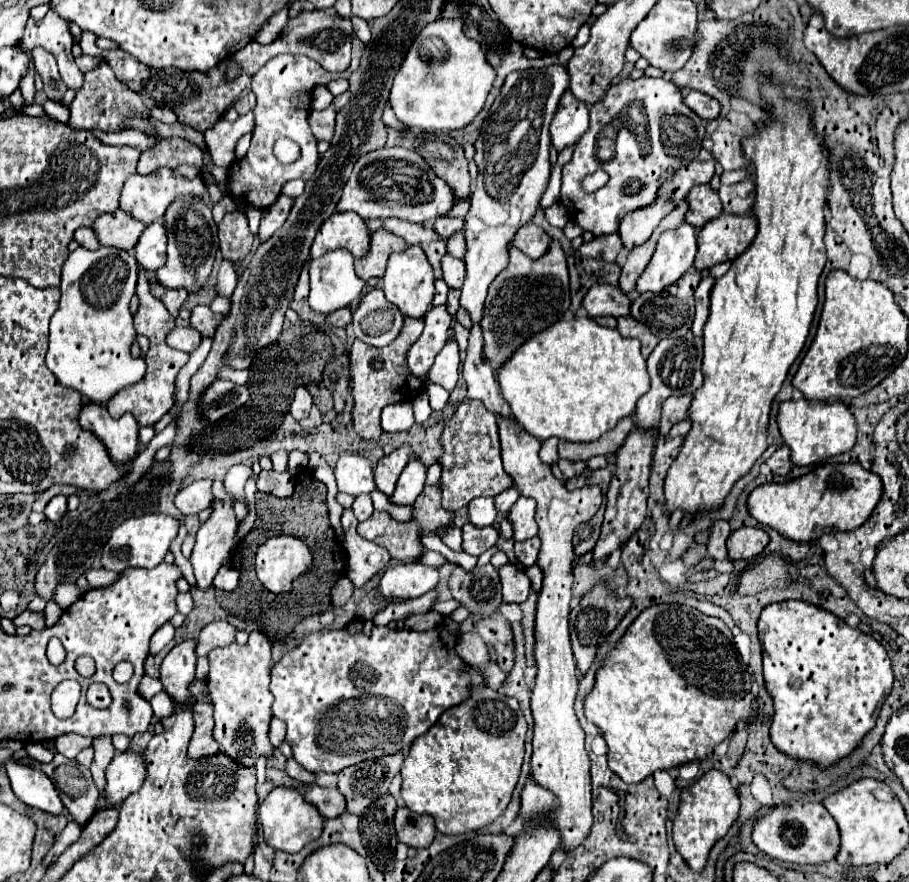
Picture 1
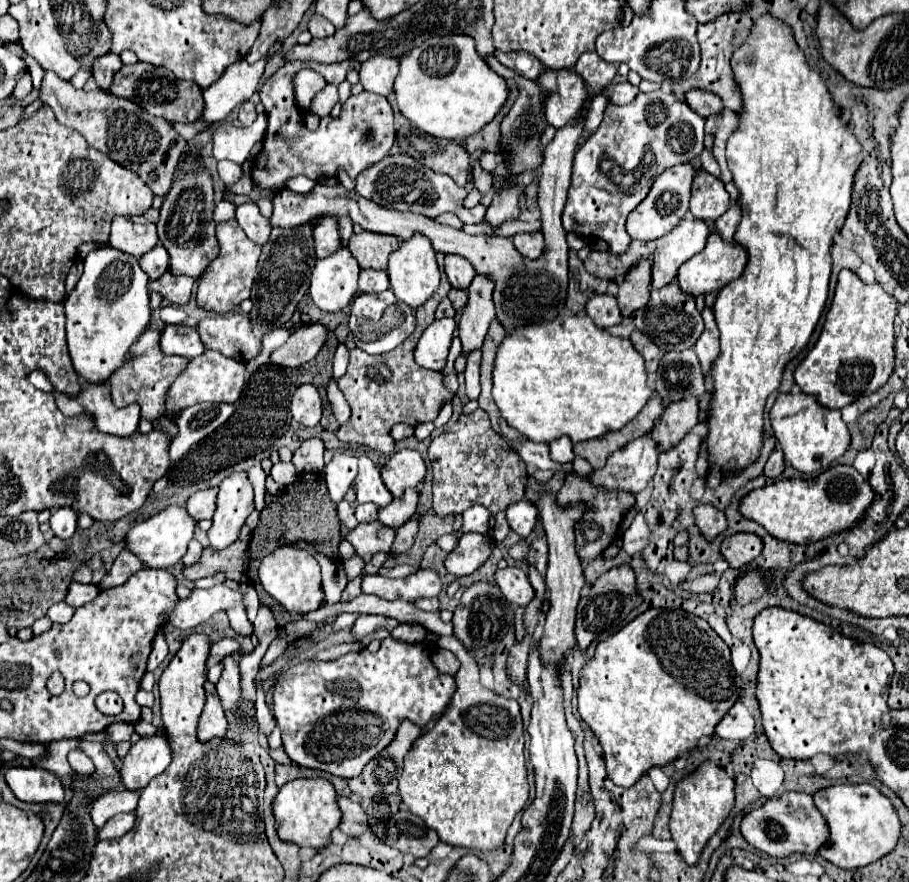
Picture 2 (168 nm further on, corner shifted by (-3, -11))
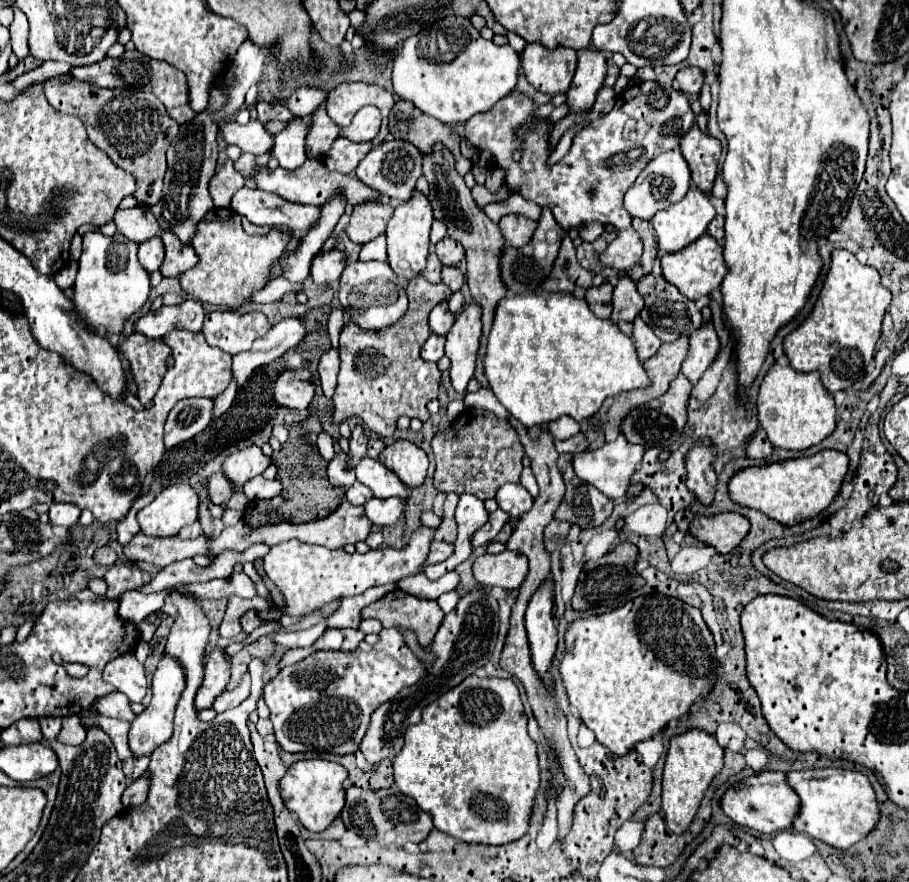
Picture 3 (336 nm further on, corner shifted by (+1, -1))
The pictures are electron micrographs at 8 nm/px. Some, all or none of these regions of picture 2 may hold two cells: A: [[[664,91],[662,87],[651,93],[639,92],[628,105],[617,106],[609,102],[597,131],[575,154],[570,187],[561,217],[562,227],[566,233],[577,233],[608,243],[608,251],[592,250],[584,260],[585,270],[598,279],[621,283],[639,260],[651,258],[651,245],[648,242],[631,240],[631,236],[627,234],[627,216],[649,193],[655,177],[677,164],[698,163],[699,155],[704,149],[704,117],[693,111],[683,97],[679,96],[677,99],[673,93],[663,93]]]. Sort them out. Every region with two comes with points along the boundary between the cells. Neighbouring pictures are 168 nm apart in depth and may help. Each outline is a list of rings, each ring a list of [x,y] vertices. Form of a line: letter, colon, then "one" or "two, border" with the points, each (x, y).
A: two, border (631, 240), (625, 252), (614, 254), (608, 250)

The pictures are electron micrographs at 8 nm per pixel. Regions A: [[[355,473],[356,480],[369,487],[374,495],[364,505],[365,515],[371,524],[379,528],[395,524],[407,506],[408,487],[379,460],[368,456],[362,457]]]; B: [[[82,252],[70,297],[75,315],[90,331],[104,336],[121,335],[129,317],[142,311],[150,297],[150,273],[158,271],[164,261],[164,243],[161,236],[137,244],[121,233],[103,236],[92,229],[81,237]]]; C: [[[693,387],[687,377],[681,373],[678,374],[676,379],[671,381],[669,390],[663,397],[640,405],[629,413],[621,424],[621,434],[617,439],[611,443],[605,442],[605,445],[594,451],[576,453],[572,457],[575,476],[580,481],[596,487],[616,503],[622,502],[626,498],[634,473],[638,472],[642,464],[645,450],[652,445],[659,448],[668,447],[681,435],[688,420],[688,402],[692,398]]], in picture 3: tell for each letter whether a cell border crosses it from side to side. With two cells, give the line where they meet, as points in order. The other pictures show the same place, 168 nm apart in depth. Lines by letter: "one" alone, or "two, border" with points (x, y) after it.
A: two, border (374, 496), (379, 498), (401, 496), (405, 499)
B: two, border (138, 244), (138, 262), (149, 274)
C: two, border (621, 434), (629, 441), (641, 444), (646, 449)

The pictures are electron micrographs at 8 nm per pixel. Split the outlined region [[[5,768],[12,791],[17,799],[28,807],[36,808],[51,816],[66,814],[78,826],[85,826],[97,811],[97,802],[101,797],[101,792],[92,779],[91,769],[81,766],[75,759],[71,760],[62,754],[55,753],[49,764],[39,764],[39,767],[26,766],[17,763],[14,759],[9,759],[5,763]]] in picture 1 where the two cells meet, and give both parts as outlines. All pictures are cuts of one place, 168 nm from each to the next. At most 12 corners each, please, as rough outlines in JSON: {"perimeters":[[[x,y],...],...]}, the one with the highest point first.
{"perimeters":[[[58,753],[39,767],[85,826],[101,797],[91,769]],[[5,763],[21,803],[51,816],[65,814],[40,767]]]}

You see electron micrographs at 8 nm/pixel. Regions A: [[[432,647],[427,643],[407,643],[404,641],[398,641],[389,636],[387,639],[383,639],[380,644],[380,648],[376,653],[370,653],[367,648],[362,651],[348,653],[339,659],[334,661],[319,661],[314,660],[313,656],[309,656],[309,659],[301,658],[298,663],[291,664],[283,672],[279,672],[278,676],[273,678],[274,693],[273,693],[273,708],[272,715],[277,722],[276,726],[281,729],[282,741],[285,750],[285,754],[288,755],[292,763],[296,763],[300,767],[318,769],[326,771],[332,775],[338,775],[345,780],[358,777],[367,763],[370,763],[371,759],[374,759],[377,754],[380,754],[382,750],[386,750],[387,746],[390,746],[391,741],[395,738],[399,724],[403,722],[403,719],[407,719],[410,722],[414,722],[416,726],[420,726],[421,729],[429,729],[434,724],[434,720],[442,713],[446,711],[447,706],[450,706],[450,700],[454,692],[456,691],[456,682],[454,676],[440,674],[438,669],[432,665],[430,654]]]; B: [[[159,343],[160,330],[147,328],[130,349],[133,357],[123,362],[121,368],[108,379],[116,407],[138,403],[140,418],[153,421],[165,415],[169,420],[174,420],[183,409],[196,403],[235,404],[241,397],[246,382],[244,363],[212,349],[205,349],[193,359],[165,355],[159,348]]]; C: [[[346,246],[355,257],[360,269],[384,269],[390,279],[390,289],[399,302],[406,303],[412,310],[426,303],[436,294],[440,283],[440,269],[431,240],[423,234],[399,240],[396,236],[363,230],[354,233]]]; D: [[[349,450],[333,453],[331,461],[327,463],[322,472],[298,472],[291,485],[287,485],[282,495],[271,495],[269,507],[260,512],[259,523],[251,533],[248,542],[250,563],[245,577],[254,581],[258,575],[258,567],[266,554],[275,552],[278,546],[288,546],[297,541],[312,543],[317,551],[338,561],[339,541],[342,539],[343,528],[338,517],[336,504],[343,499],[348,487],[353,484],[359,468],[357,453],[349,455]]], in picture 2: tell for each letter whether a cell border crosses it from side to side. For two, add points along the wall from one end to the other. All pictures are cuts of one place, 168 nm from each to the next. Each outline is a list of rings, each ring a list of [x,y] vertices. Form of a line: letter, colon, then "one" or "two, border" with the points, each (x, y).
A: one
B: two, border (189, 359), (183, 370), (168, 387), (164, 398), (164, 414)
C: two, border (400, 240), (398, 246), (387, 258), (386, 269)
D: two, border (322, 472), (327, 493), (336, 503)

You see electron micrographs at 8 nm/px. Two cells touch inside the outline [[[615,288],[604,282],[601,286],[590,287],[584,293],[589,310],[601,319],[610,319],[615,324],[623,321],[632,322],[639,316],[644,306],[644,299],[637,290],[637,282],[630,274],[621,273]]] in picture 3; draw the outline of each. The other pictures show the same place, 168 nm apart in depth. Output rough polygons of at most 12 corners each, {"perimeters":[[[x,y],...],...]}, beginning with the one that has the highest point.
{"perimeters":[[[621,273],[612,296],[610,320],[632,322],[644,299],[630,274]],[[604,282],[584,293],[589,310],[610,319],[614,286]]]}

